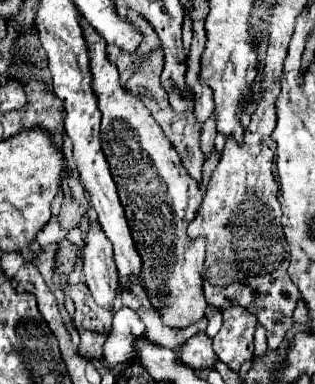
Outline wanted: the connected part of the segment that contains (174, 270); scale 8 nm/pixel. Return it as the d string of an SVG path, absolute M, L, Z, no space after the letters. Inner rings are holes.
M81 19L81 27L89 45L93 91L103 113L103 153L109 161L121 205L143 259L143 287L149 291L149 295L159 297L151 299L151 303L155 309L159 309L165 325L185 329L205 316L207 306L201 274L205 261L205 237L189 241L187 235L187 227L197 215L203 199L199 183L183 167L175 147L165 137L163 129L153 121L149 109L121 87L117 67L105 57L105 39L97 35L85 19Z

